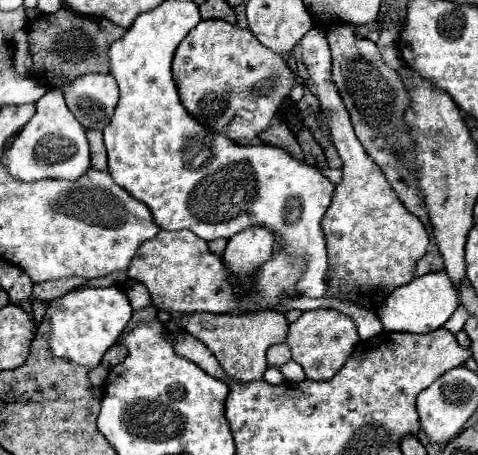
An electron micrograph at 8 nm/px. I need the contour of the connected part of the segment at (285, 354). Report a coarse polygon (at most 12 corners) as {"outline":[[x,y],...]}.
{"outline":[[286,343],[272,345],[266,357],[278,367],[290,359]]}

